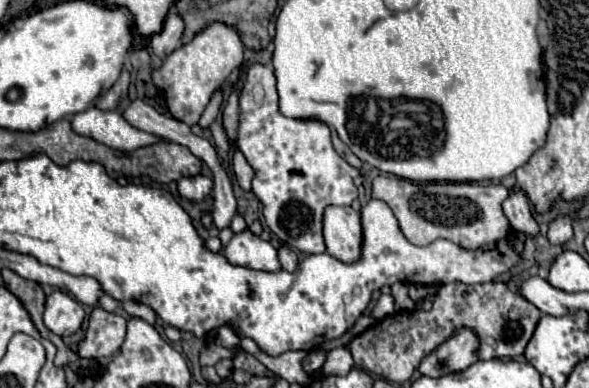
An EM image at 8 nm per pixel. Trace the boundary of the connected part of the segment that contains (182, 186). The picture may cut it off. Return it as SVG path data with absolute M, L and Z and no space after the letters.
M205 175L182 177L179 180L179 195L191 201L201 202L211 195L213 181Z

